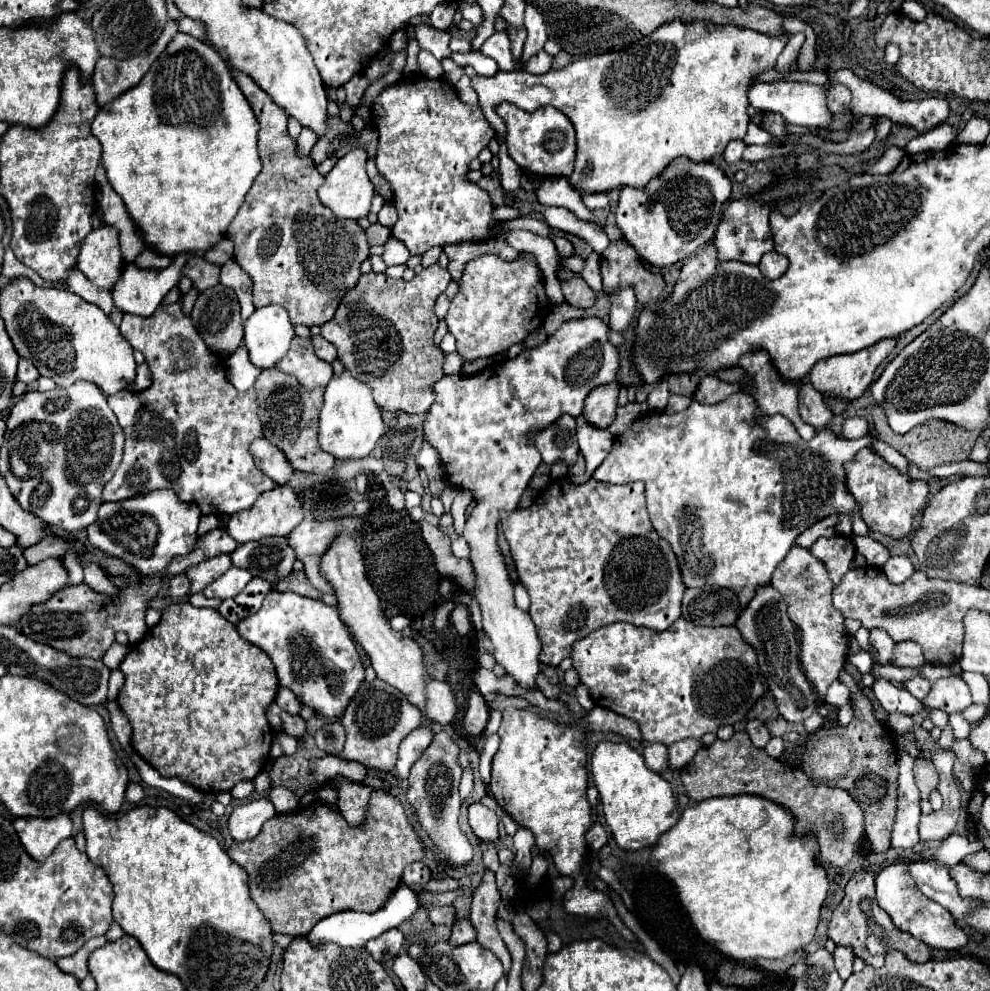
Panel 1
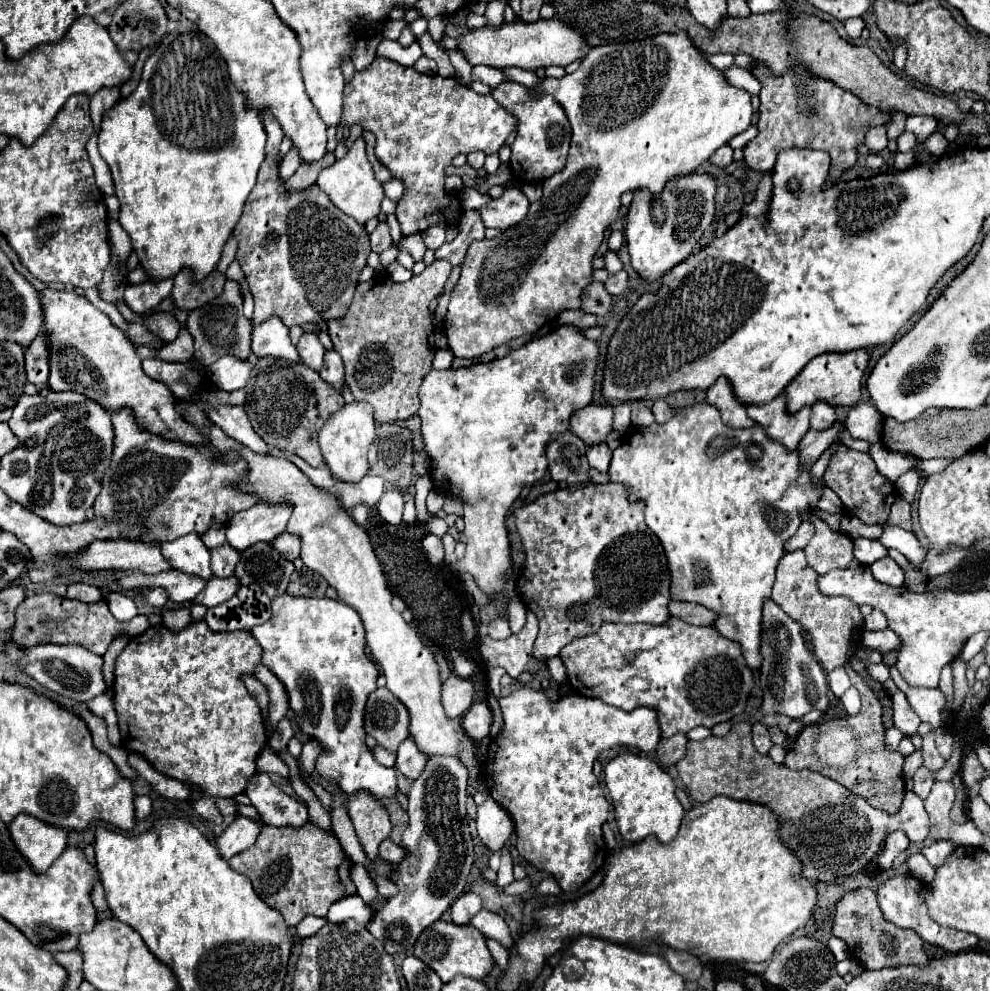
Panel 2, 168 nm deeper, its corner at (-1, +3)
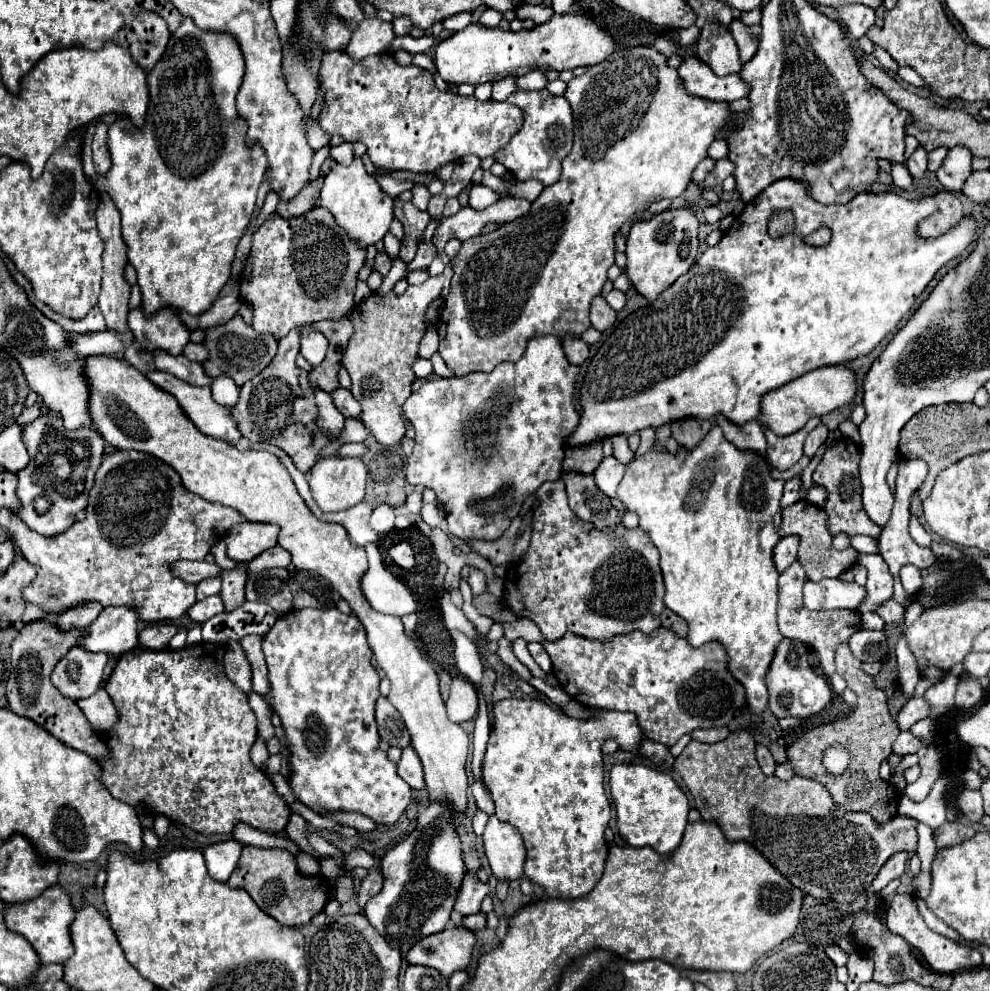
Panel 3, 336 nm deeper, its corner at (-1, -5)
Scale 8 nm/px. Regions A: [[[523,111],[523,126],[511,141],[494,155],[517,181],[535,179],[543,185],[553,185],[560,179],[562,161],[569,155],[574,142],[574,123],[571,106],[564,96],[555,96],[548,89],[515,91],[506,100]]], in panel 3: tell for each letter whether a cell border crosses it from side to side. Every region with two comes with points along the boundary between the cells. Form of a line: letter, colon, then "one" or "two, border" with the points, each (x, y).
A: one

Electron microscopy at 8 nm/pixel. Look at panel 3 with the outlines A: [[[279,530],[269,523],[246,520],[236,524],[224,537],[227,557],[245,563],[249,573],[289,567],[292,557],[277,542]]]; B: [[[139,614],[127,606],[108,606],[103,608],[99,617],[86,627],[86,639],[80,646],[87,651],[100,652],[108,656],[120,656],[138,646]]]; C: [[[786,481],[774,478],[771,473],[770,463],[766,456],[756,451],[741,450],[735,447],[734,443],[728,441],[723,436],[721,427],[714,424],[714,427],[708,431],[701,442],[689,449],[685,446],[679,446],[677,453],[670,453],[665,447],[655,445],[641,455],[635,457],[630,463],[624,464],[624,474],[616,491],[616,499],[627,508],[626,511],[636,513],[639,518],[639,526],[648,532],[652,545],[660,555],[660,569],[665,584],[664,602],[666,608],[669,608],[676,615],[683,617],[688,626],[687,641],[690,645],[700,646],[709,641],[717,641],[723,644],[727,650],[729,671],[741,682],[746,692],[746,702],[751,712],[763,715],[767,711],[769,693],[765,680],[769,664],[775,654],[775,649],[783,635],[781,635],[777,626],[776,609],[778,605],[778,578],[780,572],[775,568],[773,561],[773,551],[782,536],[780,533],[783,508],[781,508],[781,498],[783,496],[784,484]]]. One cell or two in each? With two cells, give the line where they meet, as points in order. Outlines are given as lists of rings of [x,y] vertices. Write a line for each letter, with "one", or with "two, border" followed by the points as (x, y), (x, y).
A: two, border (277, 544), (264, 550), (246, 564)
B: one
C: one

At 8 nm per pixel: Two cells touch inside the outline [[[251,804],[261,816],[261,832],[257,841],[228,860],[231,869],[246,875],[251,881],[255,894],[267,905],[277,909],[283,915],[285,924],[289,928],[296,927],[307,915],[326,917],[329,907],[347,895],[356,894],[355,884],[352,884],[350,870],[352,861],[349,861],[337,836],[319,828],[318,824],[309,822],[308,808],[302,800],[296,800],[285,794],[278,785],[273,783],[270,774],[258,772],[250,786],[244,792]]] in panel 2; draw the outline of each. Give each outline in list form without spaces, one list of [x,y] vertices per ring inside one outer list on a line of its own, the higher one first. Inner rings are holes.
[[[258,772],[253,780],[251,780],[250,786],[248,786],[244,793],[251,799],[251,804],[261,816],[261,824],[263,825],[267,824],[271,826],[290,826],[299,828],[309,822],[306,804],[304,804],[302,800],[296,800],[285,794],[278,785],[273,783],[270,774]]]
[[[307,822],[303,827],[264,824],[257,841],[228,860],[231,869],[246,875],[255,894],[283,915],[289,928],[307,915],[326,917],[329,907],[347,895],[356,894],[349,861],[337,836]]]

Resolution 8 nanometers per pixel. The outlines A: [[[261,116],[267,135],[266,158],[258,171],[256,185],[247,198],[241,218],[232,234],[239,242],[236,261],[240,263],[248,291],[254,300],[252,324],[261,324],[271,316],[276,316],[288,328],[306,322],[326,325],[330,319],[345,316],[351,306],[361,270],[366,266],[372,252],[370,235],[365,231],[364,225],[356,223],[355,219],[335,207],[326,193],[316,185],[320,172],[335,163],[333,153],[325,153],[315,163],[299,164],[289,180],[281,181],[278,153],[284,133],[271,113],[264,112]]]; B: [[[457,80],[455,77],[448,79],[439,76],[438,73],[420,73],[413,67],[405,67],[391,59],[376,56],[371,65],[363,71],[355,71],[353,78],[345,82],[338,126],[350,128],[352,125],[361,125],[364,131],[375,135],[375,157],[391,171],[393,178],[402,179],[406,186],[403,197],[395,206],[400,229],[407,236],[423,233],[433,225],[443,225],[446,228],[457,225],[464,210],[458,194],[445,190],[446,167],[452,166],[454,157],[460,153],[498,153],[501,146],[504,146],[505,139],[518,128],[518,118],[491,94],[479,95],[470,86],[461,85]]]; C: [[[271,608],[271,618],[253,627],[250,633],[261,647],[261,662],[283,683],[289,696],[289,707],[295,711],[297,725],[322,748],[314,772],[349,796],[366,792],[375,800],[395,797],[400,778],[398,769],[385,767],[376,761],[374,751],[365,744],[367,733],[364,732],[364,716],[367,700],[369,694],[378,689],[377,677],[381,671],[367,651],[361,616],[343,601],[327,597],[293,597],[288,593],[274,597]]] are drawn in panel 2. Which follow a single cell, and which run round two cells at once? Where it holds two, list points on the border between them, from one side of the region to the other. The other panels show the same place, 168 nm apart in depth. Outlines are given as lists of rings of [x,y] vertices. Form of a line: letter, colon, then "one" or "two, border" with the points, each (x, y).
A: two, border (284, 182), (284, 186), (291, 191), (307, 188), (311, 184), (315, 184)
B: one
C: one

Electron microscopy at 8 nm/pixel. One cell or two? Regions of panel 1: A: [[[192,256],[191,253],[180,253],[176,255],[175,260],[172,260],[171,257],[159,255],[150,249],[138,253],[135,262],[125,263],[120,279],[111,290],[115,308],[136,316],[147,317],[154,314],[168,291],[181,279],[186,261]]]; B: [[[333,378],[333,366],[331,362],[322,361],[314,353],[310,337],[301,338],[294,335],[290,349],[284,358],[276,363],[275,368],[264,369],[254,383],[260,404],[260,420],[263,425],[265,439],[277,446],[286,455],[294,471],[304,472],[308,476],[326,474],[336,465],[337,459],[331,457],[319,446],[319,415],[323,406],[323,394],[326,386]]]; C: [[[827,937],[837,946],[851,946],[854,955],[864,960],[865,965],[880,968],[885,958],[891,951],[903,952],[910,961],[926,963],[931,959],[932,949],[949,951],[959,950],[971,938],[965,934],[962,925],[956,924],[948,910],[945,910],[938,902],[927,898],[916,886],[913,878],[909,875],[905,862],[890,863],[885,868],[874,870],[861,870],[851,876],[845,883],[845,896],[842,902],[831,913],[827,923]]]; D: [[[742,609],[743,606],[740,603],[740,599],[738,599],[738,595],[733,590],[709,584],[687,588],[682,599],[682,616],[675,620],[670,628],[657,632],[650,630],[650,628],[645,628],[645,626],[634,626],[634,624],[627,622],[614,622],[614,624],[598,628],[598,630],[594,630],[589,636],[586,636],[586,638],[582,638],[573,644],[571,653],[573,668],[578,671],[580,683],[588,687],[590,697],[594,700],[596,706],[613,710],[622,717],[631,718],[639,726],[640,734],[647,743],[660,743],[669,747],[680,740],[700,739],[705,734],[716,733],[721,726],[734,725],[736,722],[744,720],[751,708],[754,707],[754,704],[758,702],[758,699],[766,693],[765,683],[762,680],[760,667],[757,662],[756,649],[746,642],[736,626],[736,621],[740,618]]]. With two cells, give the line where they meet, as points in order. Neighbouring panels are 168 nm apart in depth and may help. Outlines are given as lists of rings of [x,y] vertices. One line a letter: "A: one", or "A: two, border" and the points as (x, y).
A: two, border (173, 260), (160, 269), (140, 268), (134, 264)
B: two, border (275, 368), (291, 375), (305, 389), (309, 390), (315, 387), (324, 389)
C: two, border (875, 872), (875, 901), (898, 929), (923, 941), (931, 949)
D: two, border (681, 617), (694, 624), (705, 626), (735, 625)

